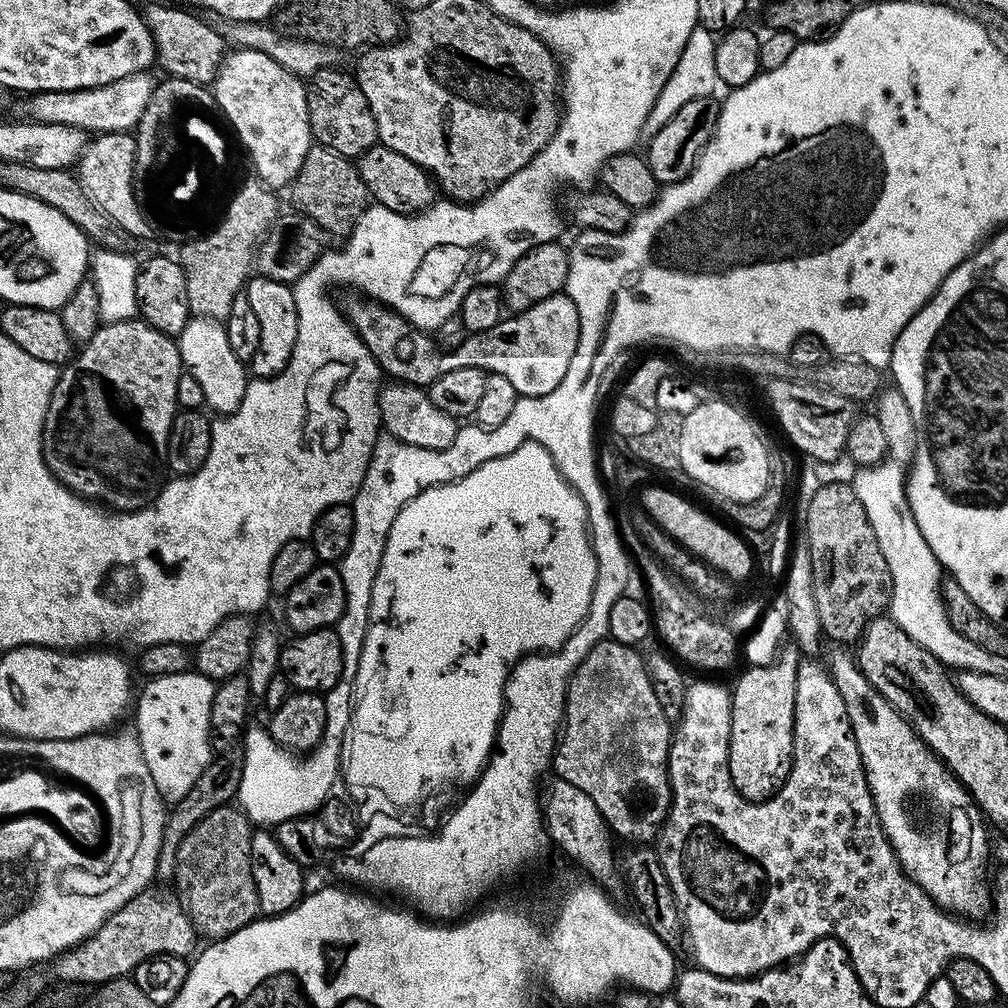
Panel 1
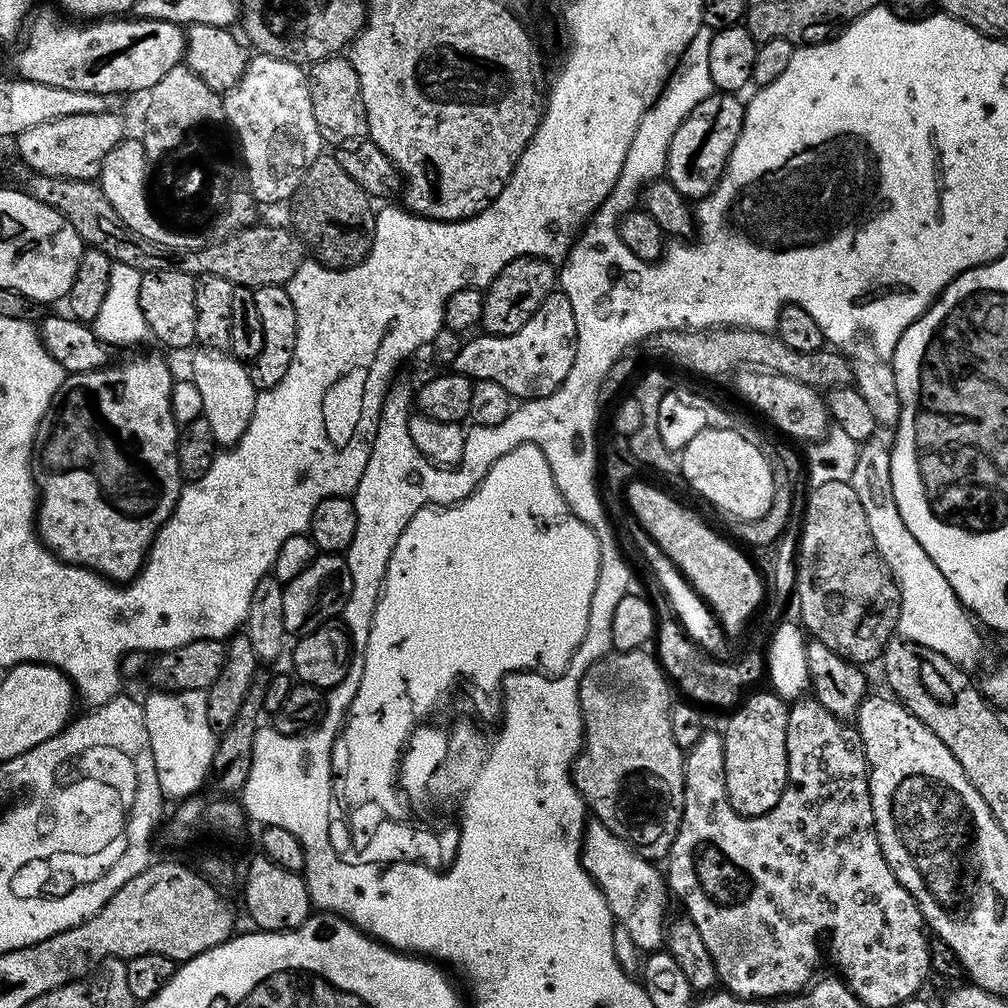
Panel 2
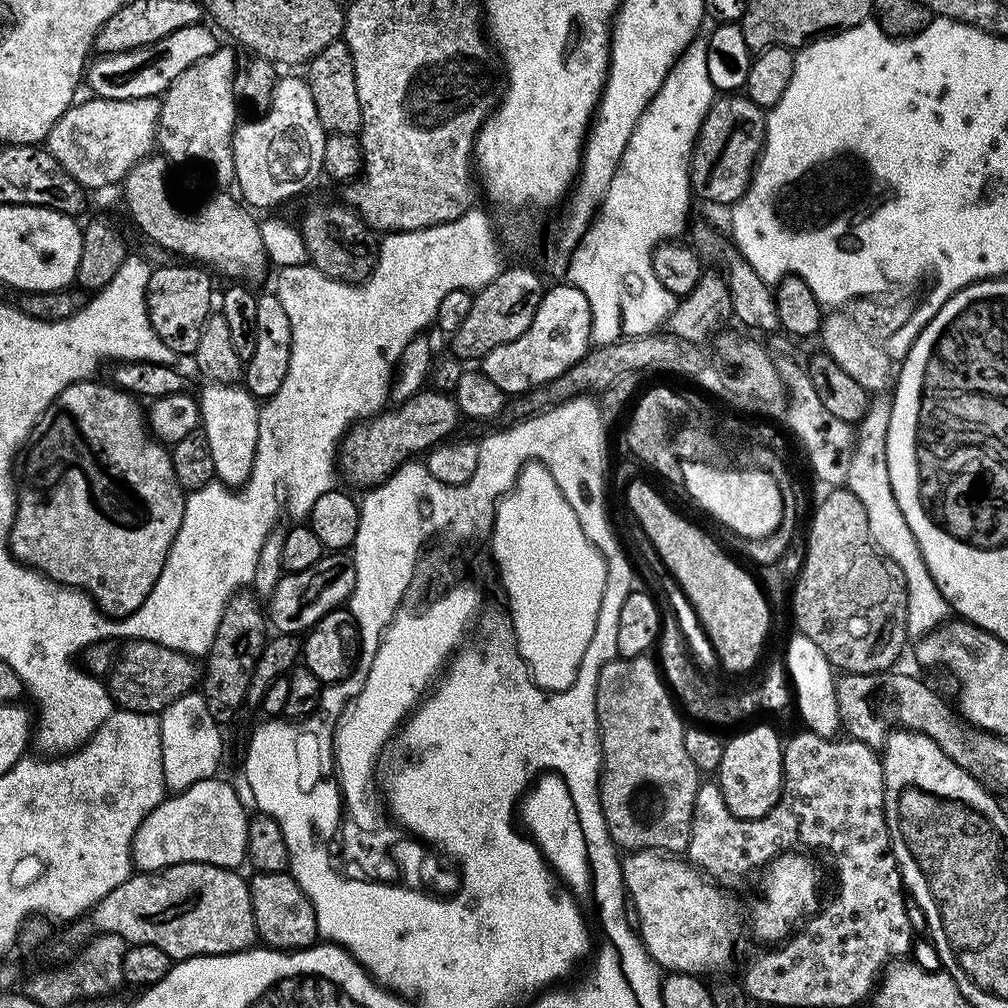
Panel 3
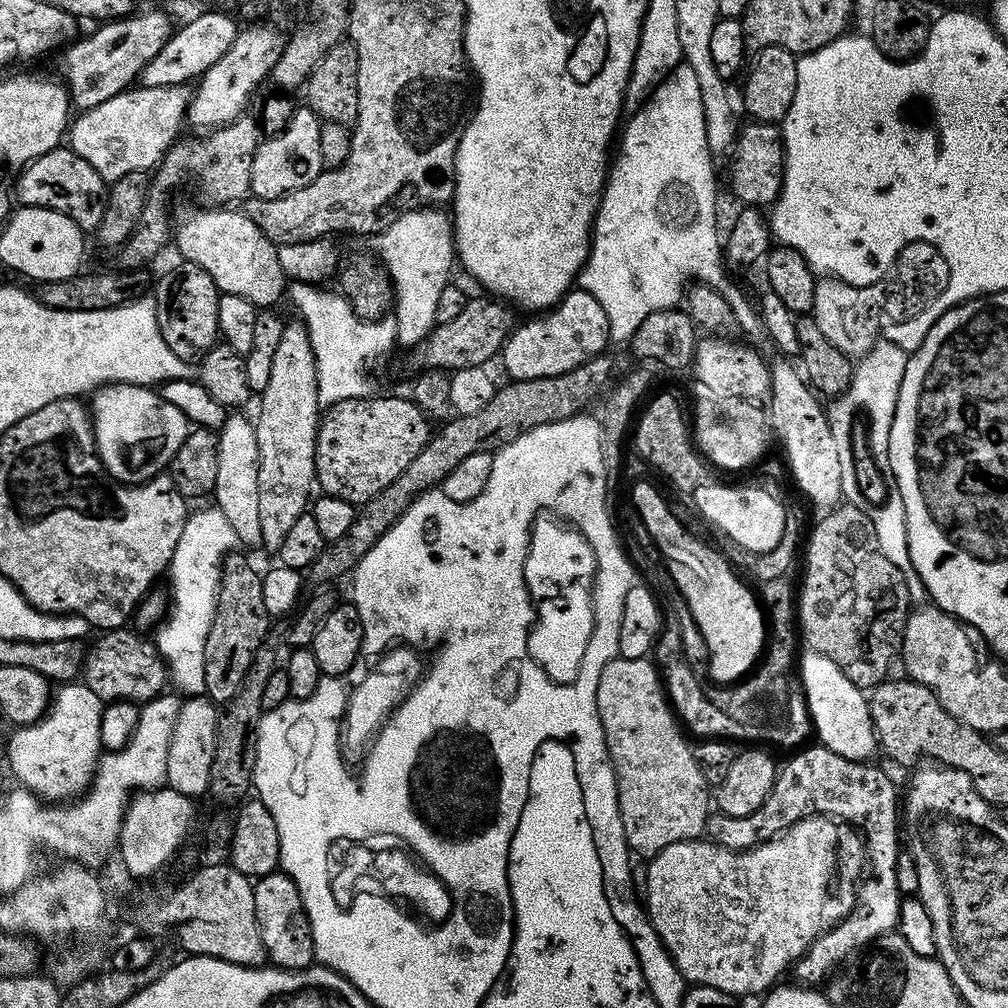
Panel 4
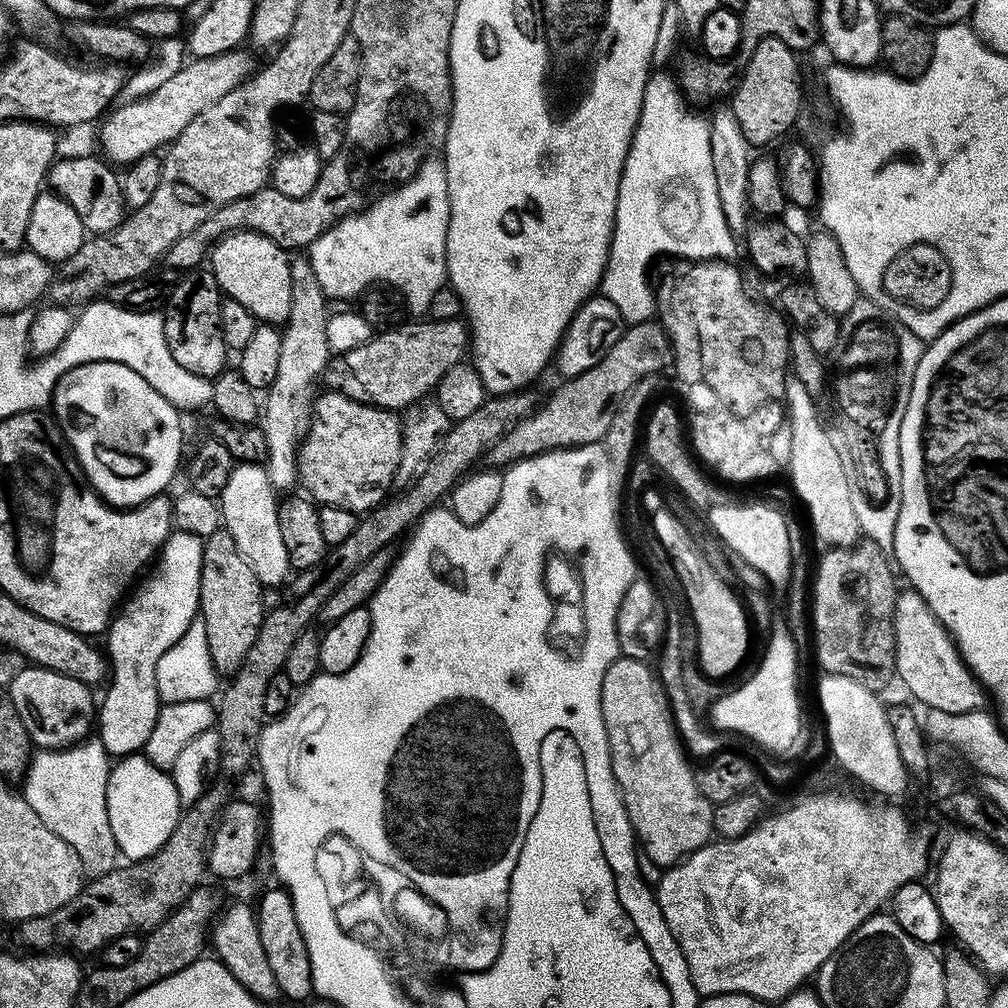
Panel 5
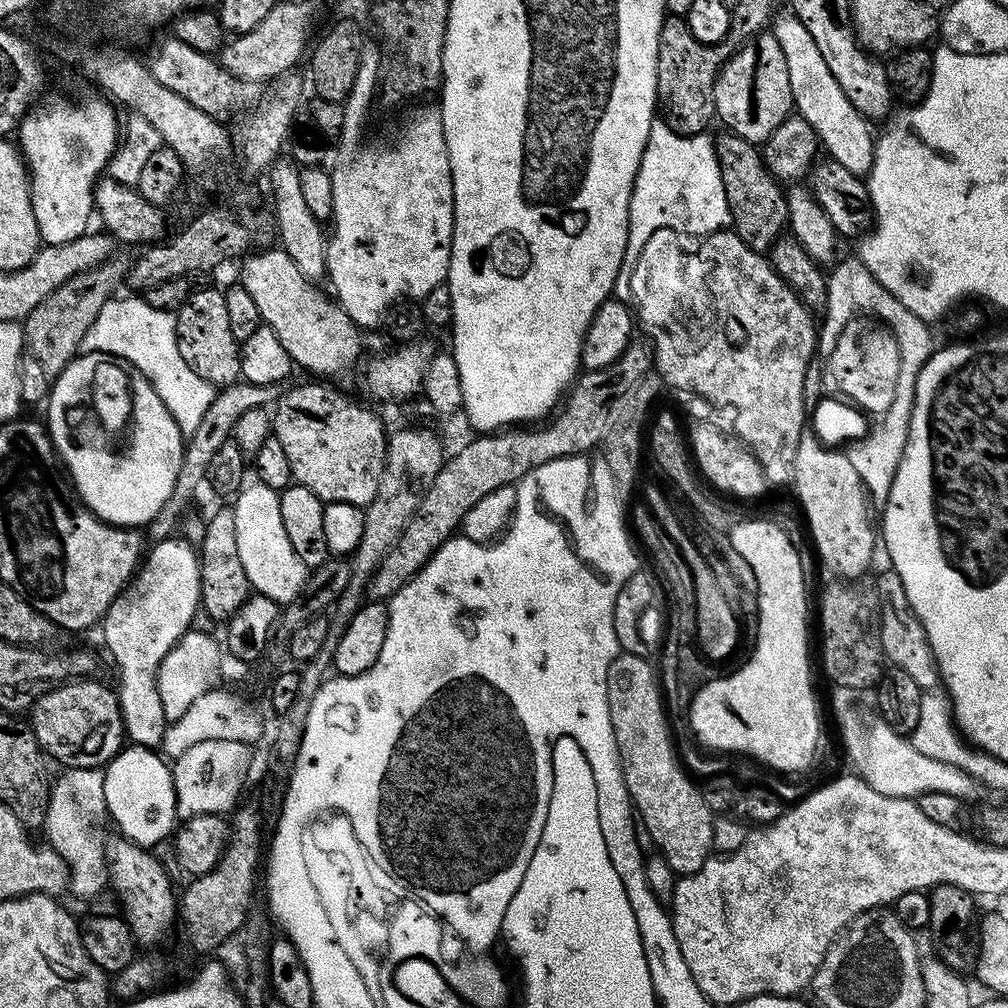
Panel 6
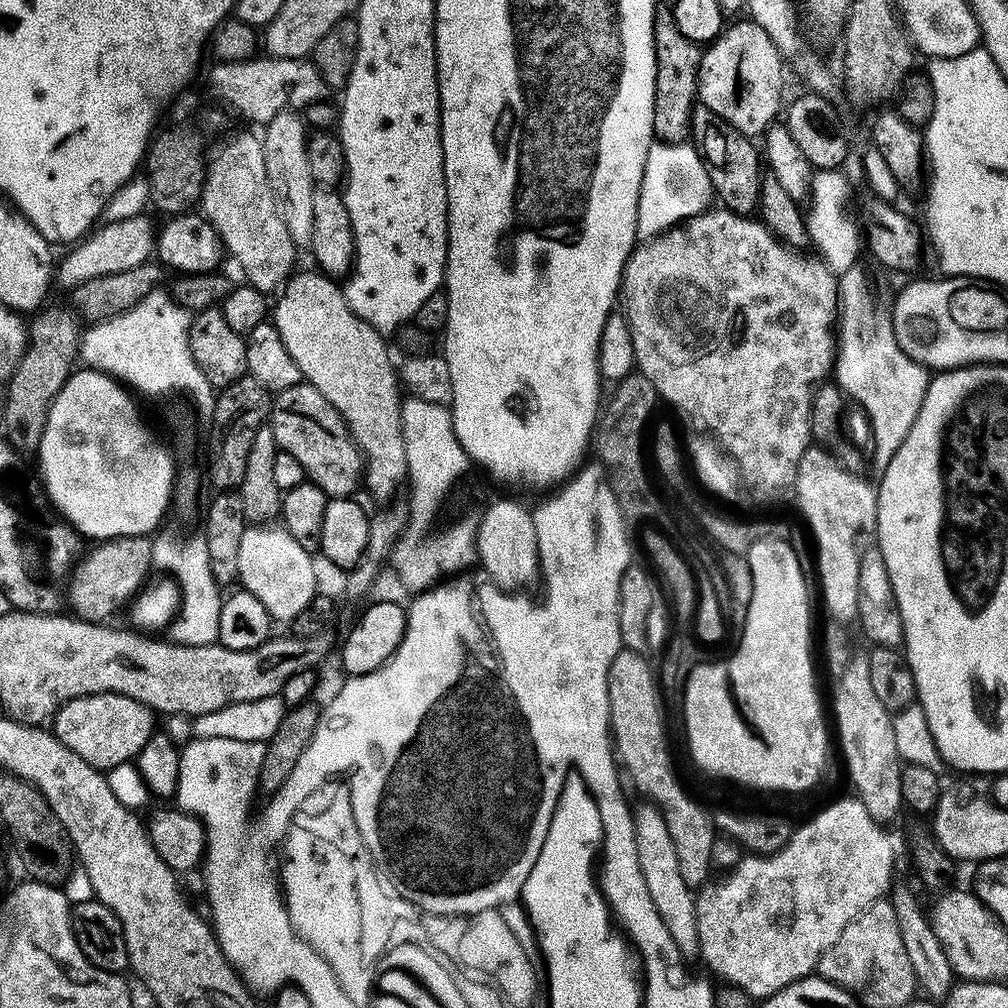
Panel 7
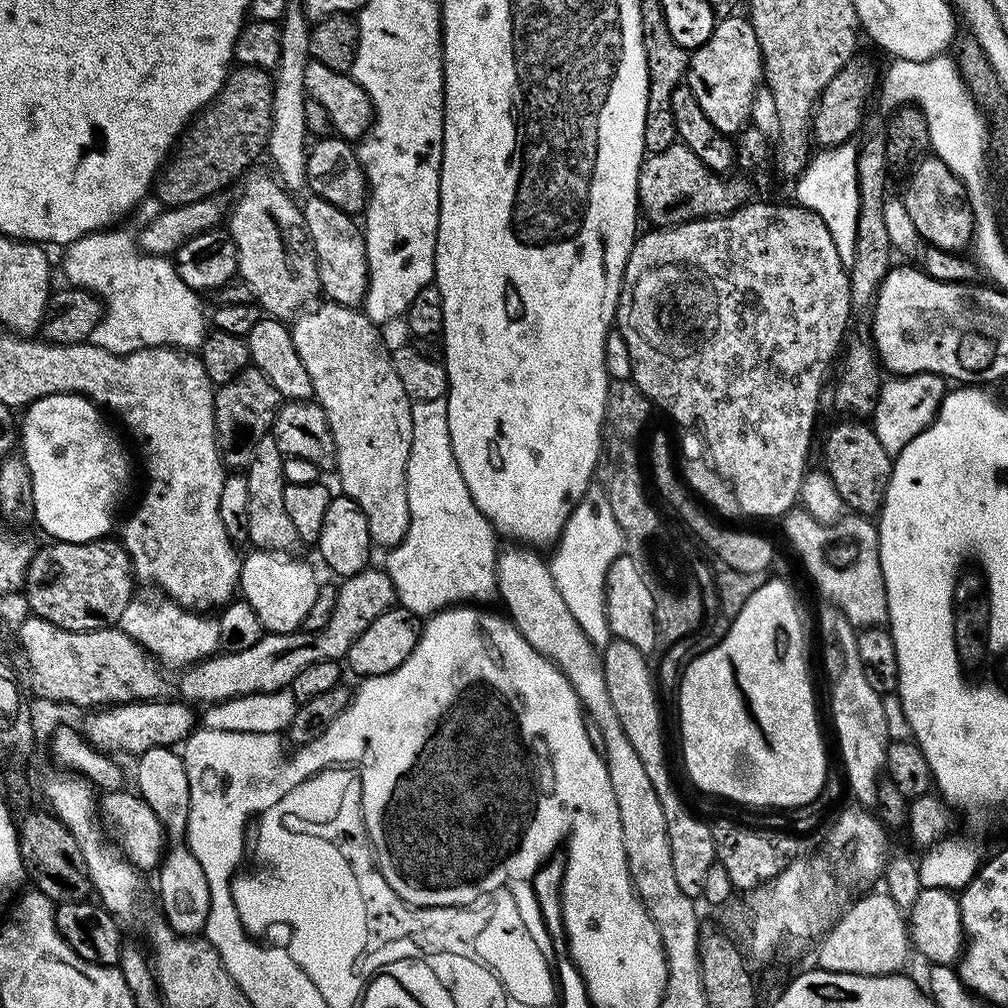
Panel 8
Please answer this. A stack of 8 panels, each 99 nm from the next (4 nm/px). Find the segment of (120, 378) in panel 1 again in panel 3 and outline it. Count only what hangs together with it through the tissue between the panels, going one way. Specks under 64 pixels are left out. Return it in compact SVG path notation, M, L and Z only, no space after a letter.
M89 378L66 386L62 394L58 394L52 405L40 415L38 422L32 427L31 434L19 449L18 459L14 464L16 513L12 519L12 529L8 531L8 549L21 564L27 564L54 582L69 584L71 588L87 592L105 616L119 618L129 616L134 610L138 610L138 606L146 602L154 582L158 582L158 574L162 574L162 566L168 561L170 546L178 534L178 526L182 526L186 492L174 474L171 451L150 431L145 409L143 407L140 409L141 401L111 382L99 384L98 381L99 379Z

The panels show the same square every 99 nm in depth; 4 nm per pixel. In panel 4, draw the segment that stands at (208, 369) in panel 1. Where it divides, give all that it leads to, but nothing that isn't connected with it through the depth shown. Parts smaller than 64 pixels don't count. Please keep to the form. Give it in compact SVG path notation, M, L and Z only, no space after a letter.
M232 414L225 419L223 428L219 429L220 453L218 454L218 478L214 493L215 507L234 526L237 541L259 545L260 528L258 514L258 470L259 452L255 438L255 427L244 414Z

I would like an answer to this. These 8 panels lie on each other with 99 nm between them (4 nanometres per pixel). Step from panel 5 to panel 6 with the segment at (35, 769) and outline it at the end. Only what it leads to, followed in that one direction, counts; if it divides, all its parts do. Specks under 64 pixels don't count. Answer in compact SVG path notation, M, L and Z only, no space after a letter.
M70 768L61 771L61 776L57 778L56 784L51 785L51 796L49 798L48 813L42 827L43 834L48 835L47 847L52 848L66 862L68 867L68 888L76 896L88 900L91 896L99 894L106 888L108 877L108 858L106 855L105 837L100 837L100 832L96 829L94 814L101 809L105 809L103 786L105 784L105 773L98 768Z

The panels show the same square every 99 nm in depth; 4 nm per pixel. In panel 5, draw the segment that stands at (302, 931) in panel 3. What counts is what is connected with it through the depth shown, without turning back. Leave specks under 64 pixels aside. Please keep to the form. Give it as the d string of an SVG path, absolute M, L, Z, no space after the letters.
M283 886L272 888L260 900L259 906L255 909L258 932L261 934L262 947L266 950L267 961L270 962L271 973L280 987L281 997L289 996L292 1000L304 1000L312 992L312 964L314 957L307 953L306 942L303 941L302 931L299 930L298 919L295 917L294 902L291 895Z

